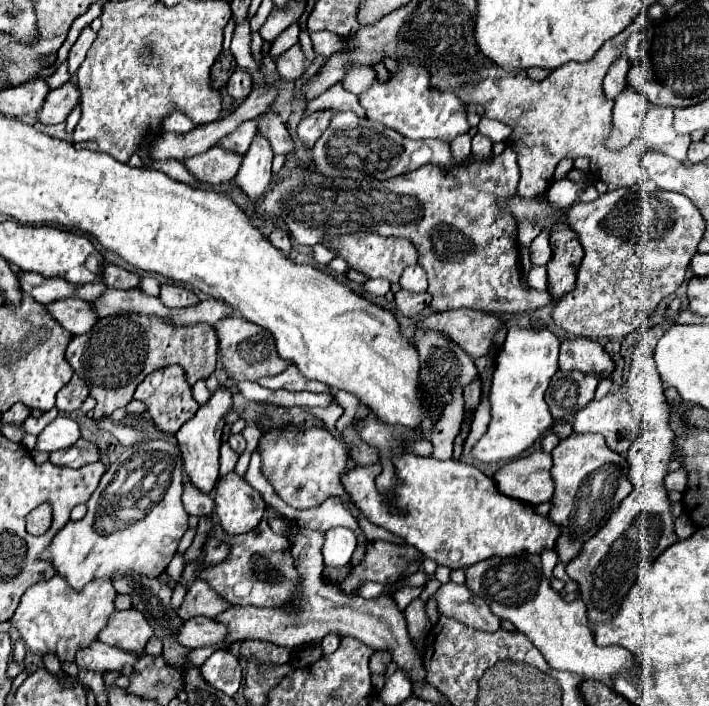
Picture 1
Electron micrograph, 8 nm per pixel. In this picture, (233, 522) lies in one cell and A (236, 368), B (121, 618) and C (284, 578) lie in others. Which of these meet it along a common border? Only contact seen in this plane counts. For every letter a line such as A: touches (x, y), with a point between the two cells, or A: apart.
A: apart
B: apart
C: touches (238, 533)

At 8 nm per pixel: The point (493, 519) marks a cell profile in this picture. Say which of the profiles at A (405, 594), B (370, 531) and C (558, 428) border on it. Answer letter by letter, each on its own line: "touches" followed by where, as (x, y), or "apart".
A: apart
B: touches (382, 527)
C: apart

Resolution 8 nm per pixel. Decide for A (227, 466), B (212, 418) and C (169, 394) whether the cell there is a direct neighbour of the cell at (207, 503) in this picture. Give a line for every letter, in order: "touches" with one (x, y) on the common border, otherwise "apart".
A: apart
B: touches (195, 486)
C: apart

